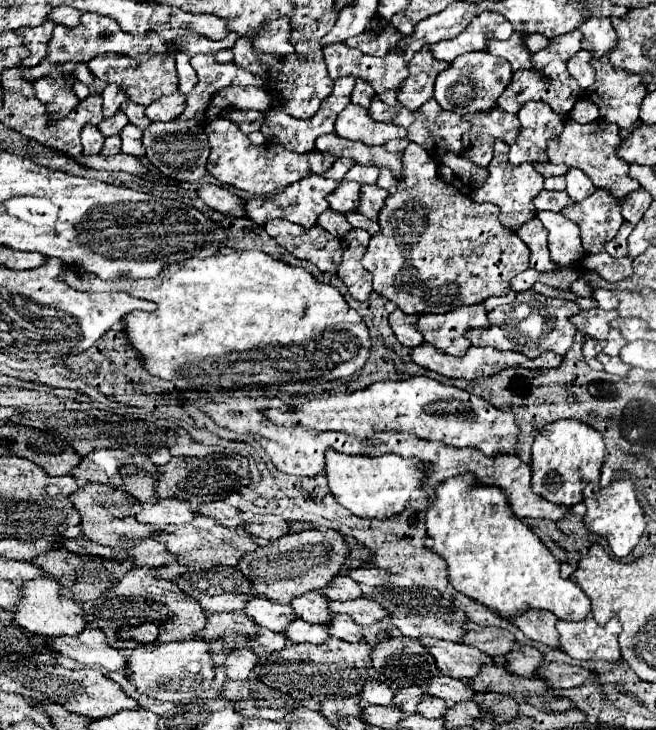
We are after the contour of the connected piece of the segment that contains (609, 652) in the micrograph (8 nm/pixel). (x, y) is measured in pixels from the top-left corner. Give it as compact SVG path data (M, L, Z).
M593 617L577 623L559 621L557 631L561 635L563 651L573 659L603 659L609 663L617 663L621 659L617 643L621 623L617 619L611 619L603 627L599 627Z

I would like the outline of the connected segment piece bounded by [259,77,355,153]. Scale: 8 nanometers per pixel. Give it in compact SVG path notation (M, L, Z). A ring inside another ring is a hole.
M353 77L337 79L337 81L335 81L335 87L333 87L333 91L331 91L331 95L321 103L321 109L317 111L317 115L315 115L313 119L301 119L301 121L299 121L299 119L289 119L289 115L285 115L283 111L269 109L269 111L263 115L263 123L261 123L261 129L259 129L259 131L265 135L267 143L283 145L285 149L295 151L295 153L309 153L309 151L315 149L317 137L335 131L337 115L349 105L349 97L351 97L353 87L355 87L355 79L353 79Z

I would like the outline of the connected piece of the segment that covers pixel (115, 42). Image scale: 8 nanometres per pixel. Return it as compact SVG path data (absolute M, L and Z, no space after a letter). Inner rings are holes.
M83 13L81 15L81 23L79 27L75 27L73 31L69 31L67 27L55 27L55 37L53 41L49 43L49 55L37 65L37 67L31 67L23 73L23 79L33 83L41 77L49 77L51 71L57 67L57 65L65 65L65 63L87 63L99 55L105 55L105 53L117 53L117 55L127 55L131 59L135 59L137 63L143 63L147 59L151 59L151 55L157 55L157 53L165 53L167 51L167 45L161 41L159 35L145 35L145 37L135 37L135 35L125 35L119 27L117 27L117 21L109 19L109 17L103 17L103 15L93 15L93 13Z

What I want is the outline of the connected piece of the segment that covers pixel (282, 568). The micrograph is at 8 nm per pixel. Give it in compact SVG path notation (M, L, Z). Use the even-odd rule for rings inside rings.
M309 529L301 533L287 533L277 541L259 545L255 551L243 555L237 563L237 569L251 581L249 595L267 597L289 605L293 595L303 595L307 591L319 591L333 579L347 561L347 543L339 531L333 529Z

